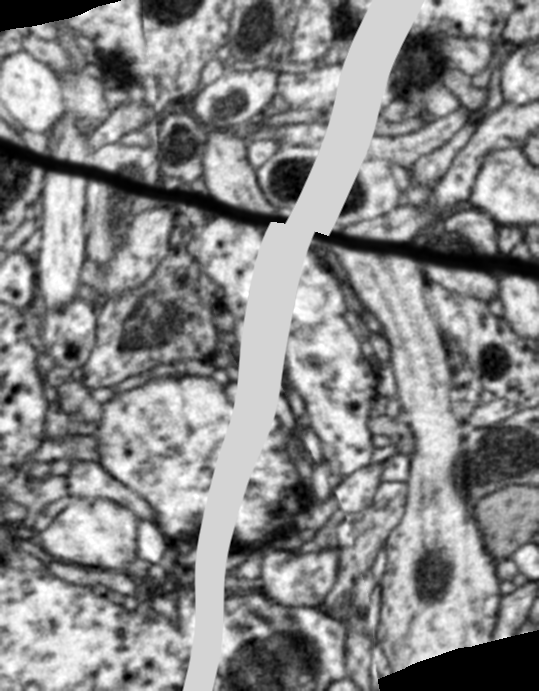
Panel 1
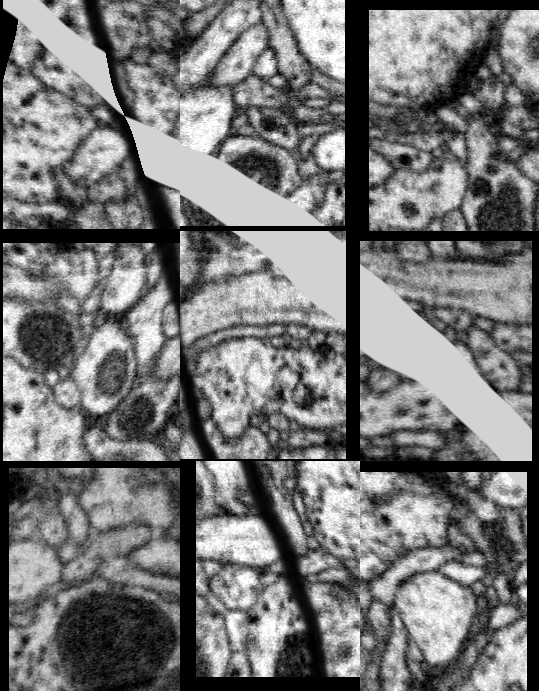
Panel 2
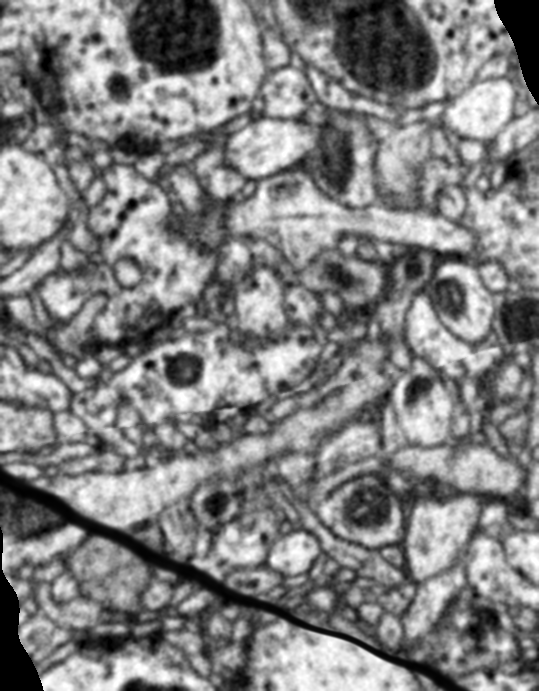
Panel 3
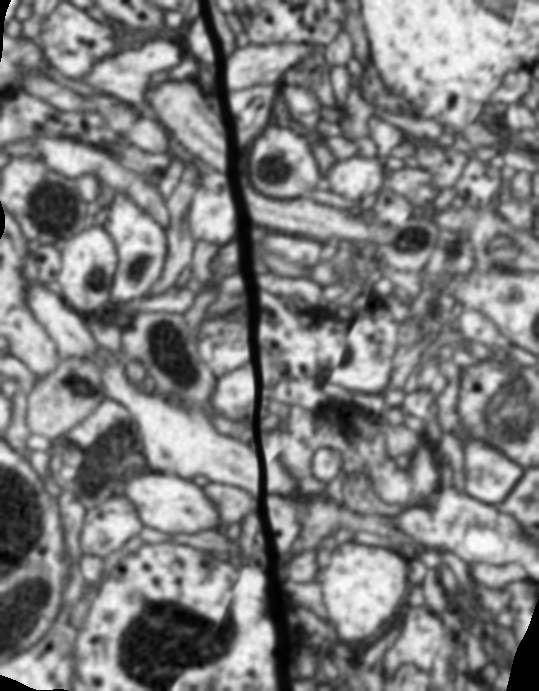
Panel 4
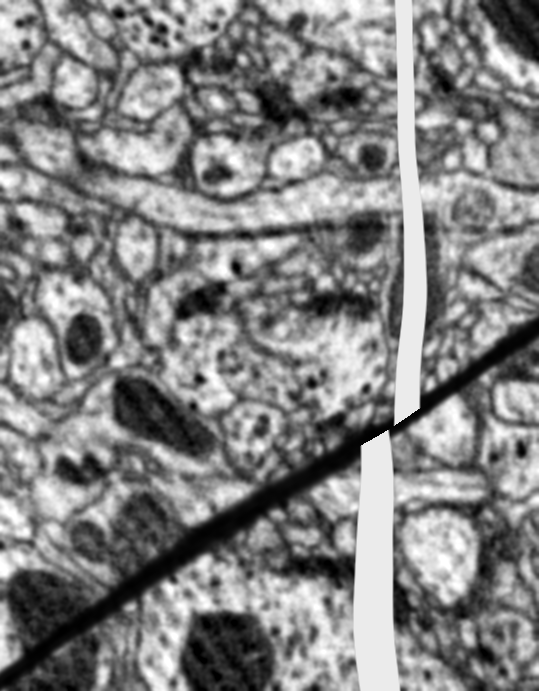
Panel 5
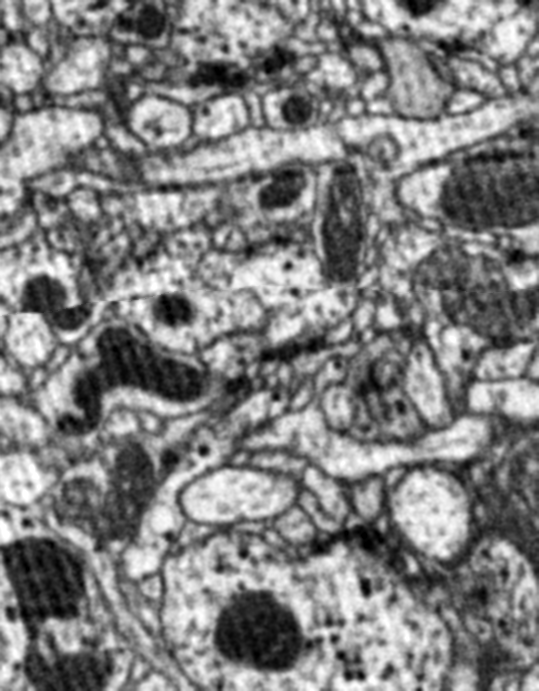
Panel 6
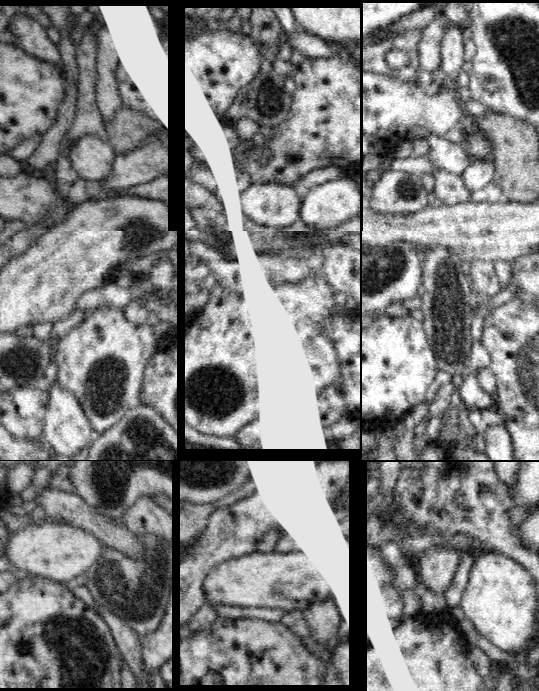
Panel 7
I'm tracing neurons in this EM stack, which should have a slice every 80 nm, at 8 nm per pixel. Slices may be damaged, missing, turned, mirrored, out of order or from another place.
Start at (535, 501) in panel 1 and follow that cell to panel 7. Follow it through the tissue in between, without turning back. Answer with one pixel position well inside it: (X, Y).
(519, 171)

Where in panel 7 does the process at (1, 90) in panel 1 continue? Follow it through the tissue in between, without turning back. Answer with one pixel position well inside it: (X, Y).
(55, 550)

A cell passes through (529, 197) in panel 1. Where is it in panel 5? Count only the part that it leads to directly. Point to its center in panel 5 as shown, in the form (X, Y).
(133, 154)

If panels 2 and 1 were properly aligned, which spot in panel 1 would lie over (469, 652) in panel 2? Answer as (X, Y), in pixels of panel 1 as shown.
(72, 573)

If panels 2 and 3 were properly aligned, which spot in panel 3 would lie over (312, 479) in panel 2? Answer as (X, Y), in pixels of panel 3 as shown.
(176, 265)

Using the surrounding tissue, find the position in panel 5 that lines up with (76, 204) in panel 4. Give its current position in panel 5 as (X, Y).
(4, 292)

